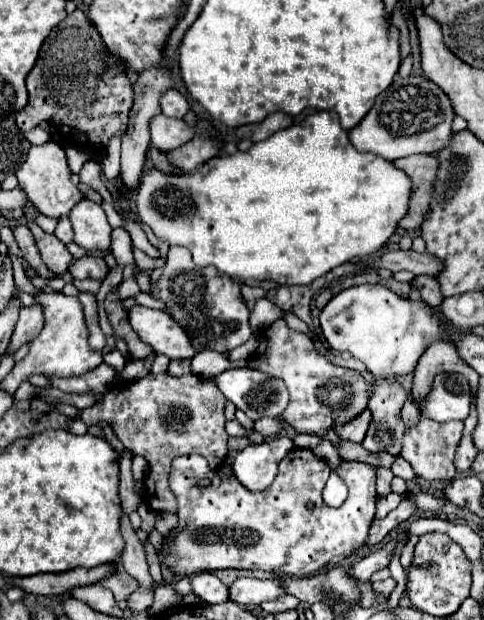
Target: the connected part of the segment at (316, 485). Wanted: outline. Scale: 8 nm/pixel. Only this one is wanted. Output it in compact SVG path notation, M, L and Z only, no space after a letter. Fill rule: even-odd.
M294 447L280 463L278 475L274 483L266 491L246 491L246 487L230 477L228 481L220 481L218 471L210 473L208 463L202 455L180 455L172 463L170 471L170 489L178 499L178 519L180 525L174 537L166 537L164 545L164 563L178 575L192 575L198 571L216 571L216 569L262 569L274 575L290 575L290 577L310 577L324 569L328 561L336 555L350 555L358 547L364 545L366 529L370 529L374 521L376 509L376 467L362 461L344 461L336 467L340 479L348 485L348 499L342 507L332 509L322 501L322 489L330 477L330 467L316 459L310 449ZM202 477L210 477L212 483L208 487L200 487L198 481ZM308 503L314 507L308 509Z

